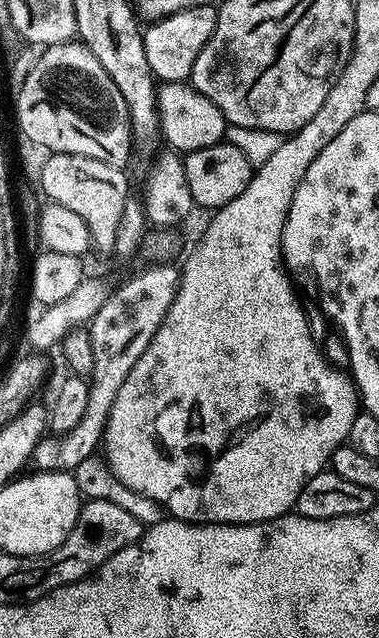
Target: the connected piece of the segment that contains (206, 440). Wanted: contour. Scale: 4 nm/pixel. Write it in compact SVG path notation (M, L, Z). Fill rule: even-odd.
M300 127L298 130L291 132L285 138L282 145L278 145L277 151L270 157L270 161L259 164L255 168L250 185L246 185L246 189L242 189L242 193L238 193L238 197L234 197L234 201L230 201L225 207L219 208L215 212L216 215L208 223L208 228L204 231L204 236L200 239L200 244L192 251L192 256L185 261L184 267L180 271L180 282L176 285L176 296L174 301L168 306L168 312L166 313L164 320L160 327L154 333L154 337L150 341L150 345L142 353L142 357L138 357L138 361L134 365L134 369L130 369L130 373L126 377L126 381L122 385L122 389L118 389L118 397L114 401L112 406L112 412L108 415L108 426L104 429L104 435L102 438L102 447L108 450L106 454L106 462L111 467L112 472L118 477L118 481L122 481L122 485L129 487L134 493L139 495L145 495L147 499L152 500L153 503L164 507L169 516L174 519L182 519L185 523L199 523L201 525L205 523L261 523L267 519L277 519L279 515L289 514L295 508L298 497L302 493L302 489L307 485L308 480L318 472L325 470L329 466L332 454L339 449L339 447L345 446L348 442L348 434L350 433L350 425L354 425L354 417L361 410L362 404L360 396L358 394L358 388L351 376L351 374L339 371L336 367L328 367L328 363L324 360L324 355L320 352L320 347L316 344L316 339L312 336L312 327L308 324L308 319L304 316L304 311L300 308L300 303L296 300L296 295L292 292L292 283L288 280L289 272L285 270L286 264L282 258L282 252L280 249L280 234L284 232L284 222L288 216L288 210L290 209L290 201L294 197L294 193L298 189L298 185L302 181L302 177L306 173L306 169L310 169L310 165L314 161L314 157L318 157L318 153L322 153L322 149L306 131Z

